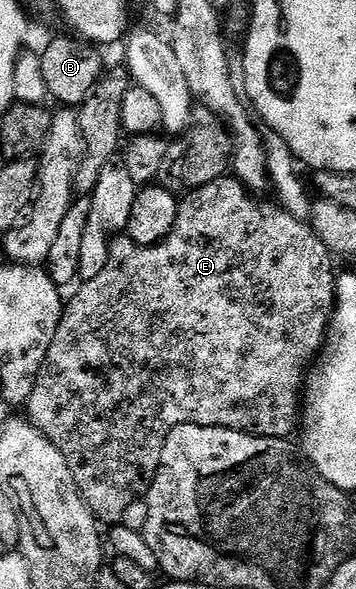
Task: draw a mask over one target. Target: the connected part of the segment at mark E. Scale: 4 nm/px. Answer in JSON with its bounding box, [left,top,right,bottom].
[27,176,338,523]

